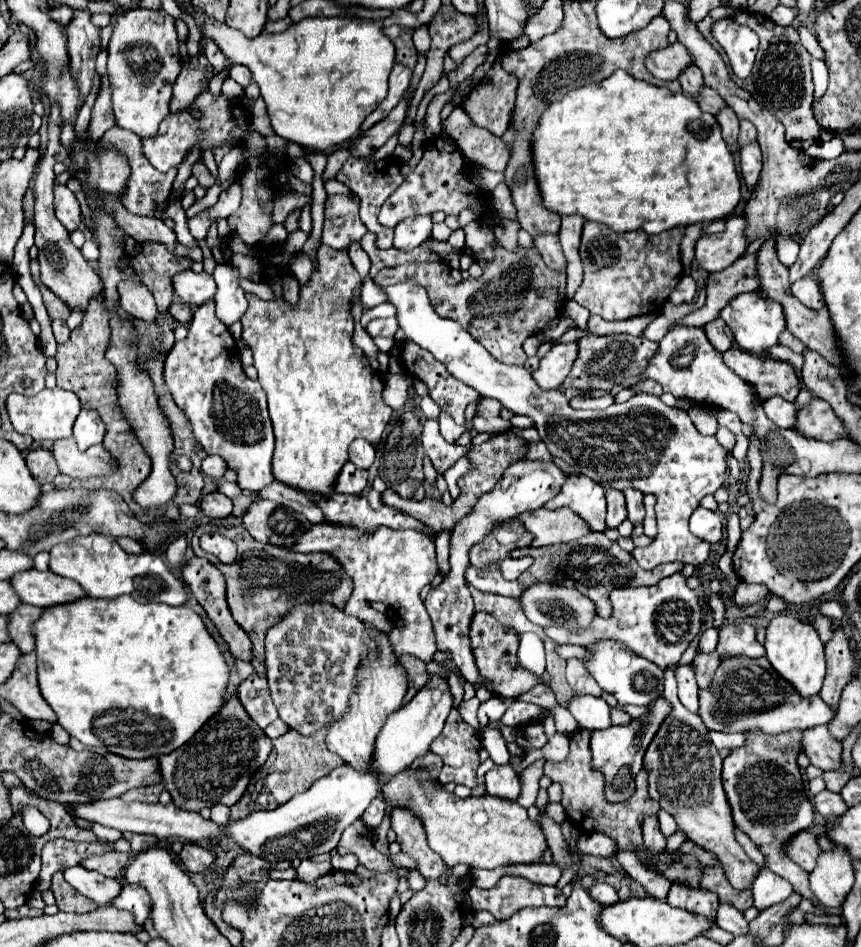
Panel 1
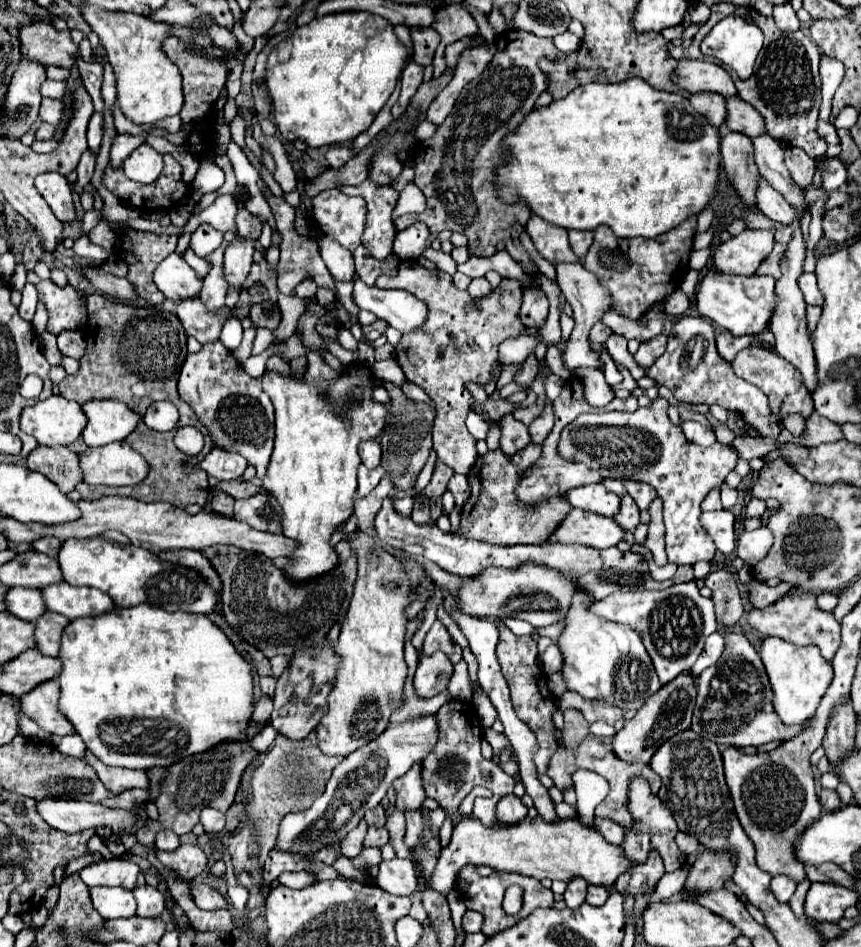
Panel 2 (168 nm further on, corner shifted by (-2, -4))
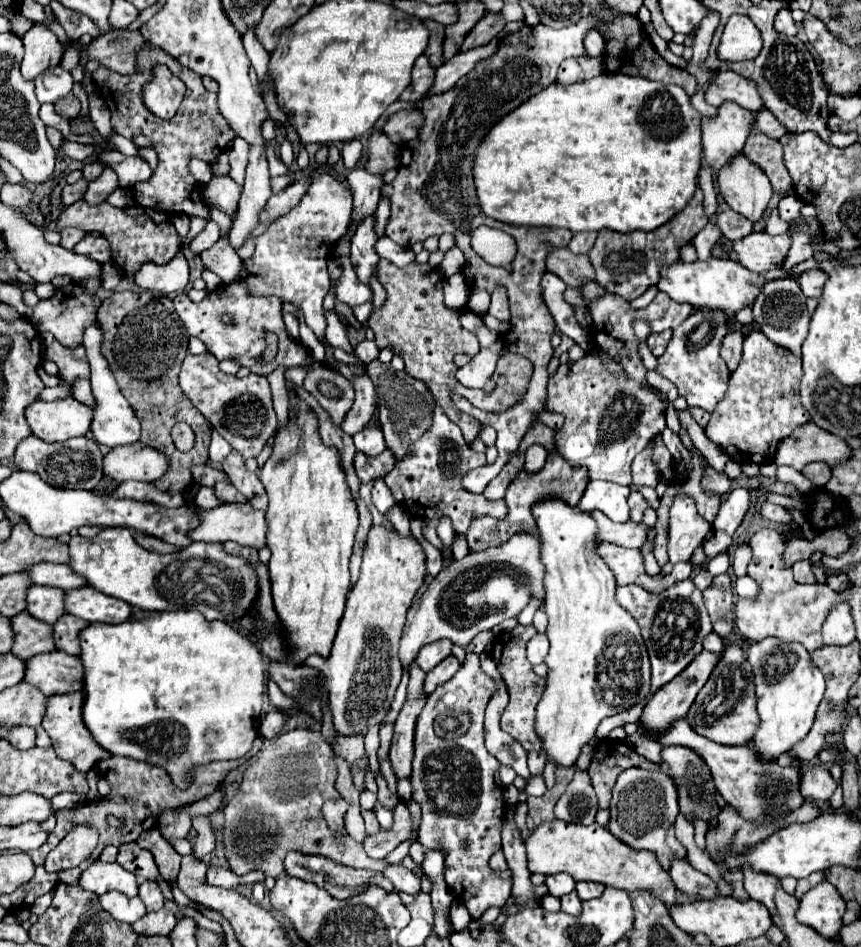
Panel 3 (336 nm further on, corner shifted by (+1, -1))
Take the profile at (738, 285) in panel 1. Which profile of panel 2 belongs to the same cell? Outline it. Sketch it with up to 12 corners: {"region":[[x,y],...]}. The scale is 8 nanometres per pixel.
{"region":[[774,244],[756,276],[780,278],[780,258],[786,244]]}

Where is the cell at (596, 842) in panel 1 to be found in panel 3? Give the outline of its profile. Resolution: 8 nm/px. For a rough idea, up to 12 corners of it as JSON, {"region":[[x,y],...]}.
{"region":[[623,771],[607,829],[663,869],[675,839],[677,785],[663,771]]}

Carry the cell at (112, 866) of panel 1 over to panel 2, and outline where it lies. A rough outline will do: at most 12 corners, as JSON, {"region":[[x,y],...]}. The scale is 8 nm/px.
{"region":[[120,858],[98,860],[80,870],[88,886],[132,890],[140,866]]}

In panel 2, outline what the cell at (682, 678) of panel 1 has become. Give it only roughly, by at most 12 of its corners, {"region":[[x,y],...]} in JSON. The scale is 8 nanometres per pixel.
{"region":[[714,632],[704,644],[704,652],[690,668],[698,678],[700,672],[716,664],[724,650],[722,634]]}

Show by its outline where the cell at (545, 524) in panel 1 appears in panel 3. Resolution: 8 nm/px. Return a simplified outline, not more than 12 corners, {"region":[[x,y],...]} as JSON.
{"region":[[601,511],[591,513],[599,539],[621,547],[643,547],[649,527],[615,523]]}

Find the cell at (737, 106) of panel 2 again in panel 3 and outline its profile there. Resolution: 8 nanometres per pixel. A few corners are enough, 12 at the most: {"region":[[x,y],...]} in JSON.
{"region":[[767,109],[759,111],[753,129],[773,139],[789,135],[789,129]]}

